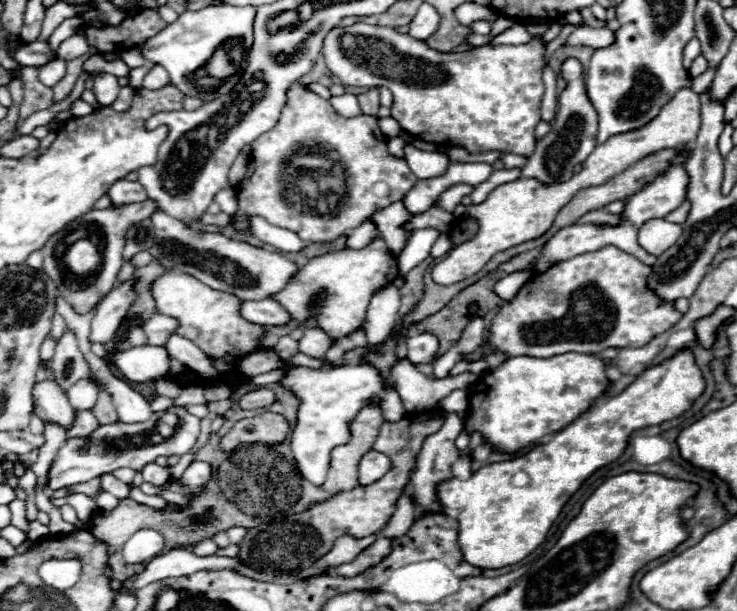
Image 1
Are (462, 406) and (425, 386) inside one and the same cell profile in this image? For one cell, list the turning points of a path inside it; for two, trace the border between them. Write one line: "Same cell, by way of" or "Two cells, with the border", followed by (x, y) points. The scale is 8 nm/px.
Two cells, with the border (437, 407), (438, 402), (442, 400), (442, 398), (446, 398), (446, 396), (449, 396), (454, 390), (460, 389), (468, 392)

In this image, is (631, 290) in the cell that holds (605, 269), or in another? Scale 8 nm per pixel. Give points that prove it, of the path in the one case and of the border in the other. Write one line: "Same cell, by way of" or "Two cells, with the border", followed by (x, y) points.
Same cell, by way of (631, 286)

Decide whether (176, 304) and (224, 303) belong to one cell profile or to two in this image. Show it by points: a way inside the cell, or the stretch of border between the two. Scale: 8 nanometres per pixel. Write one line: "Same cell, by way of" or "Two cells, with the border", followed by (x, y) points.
Same cell, by way of (190, 312)

